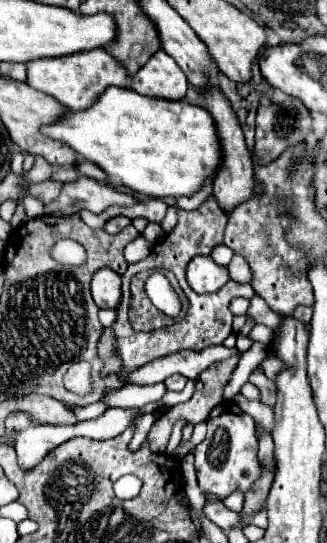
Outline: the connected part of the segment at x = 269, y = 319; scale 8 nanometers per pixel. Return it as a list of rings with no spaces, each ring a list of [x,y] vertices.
[[[257,294],[251,298],[251,306],[249,306],[247,314],[253,316],[257,324],[265,324],[265,326],[269,326],[273,330],[279,330],[279,326],[281,326],[281,318],[277,314],[273,314],[269,310],[269,306],[265,306],[265,300],[257,298]]]

